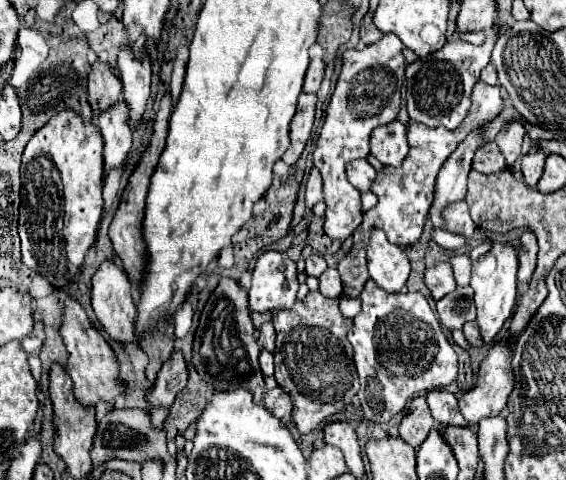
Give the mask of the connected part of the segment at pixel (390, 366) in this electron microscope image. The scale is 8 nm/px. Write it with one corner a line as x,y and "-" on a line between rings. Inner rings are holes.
369,279
361,301
361,313
353,319
353,329
349,331
361,381
357,397
367,421
389,423
391,417
405,409
411,397
443,389
457,379
457,353
445,339
437,313
421,293
387,293

